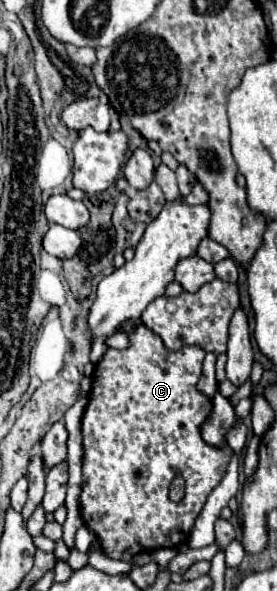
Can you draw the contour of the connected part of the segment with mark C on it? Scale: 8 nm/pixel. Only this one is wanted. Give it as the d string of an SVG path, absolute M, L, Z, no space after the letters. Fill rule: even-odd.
M141 324L141 326L137 326L133 330L133 334L129 334L129 346L125 350L109 348L105 352L103 360L95 368L95 374L93 374L93 392L91 392L91 400L89 400L89 406L87 406L85 416L83 416L83 448L85 448L85 458L83 458L83 492L81 492L81 498L79 500L81 500L81 516L83 516L85 524L87 524L87 528L91 532L95 532L95 536L103 542L103 548L105 548L105 552L107 552L109 558L133 560L139 552L151 552L151 550L165 548L165 546L171 546L171 544L175 544L175 548L181 546L181 544L187 544L189 532L193 528L193 522L199 516L201 508L205 506L207 496L211 494L211 490L225 476L225 470L229 466L229 460L231 460L233 450L229 446L225 446L225 448L207 446L203 442L201 434L199 434L201 424L207 420L207 416L211 412L211 400L205 398L197 390L197 380L201 376L203 358L205 358L205 350L203 348L197 348L197 346L189 346L189 348L183 348L179 352L171 352L171 350L163 348L161 338L157 334L153 334L147 326ZM177 472L181 472L183 478L185 478L185 496L183 496L181 502L171 502L167 498L167 492L169 492L169 484L171 484L171 480L175 478Z

